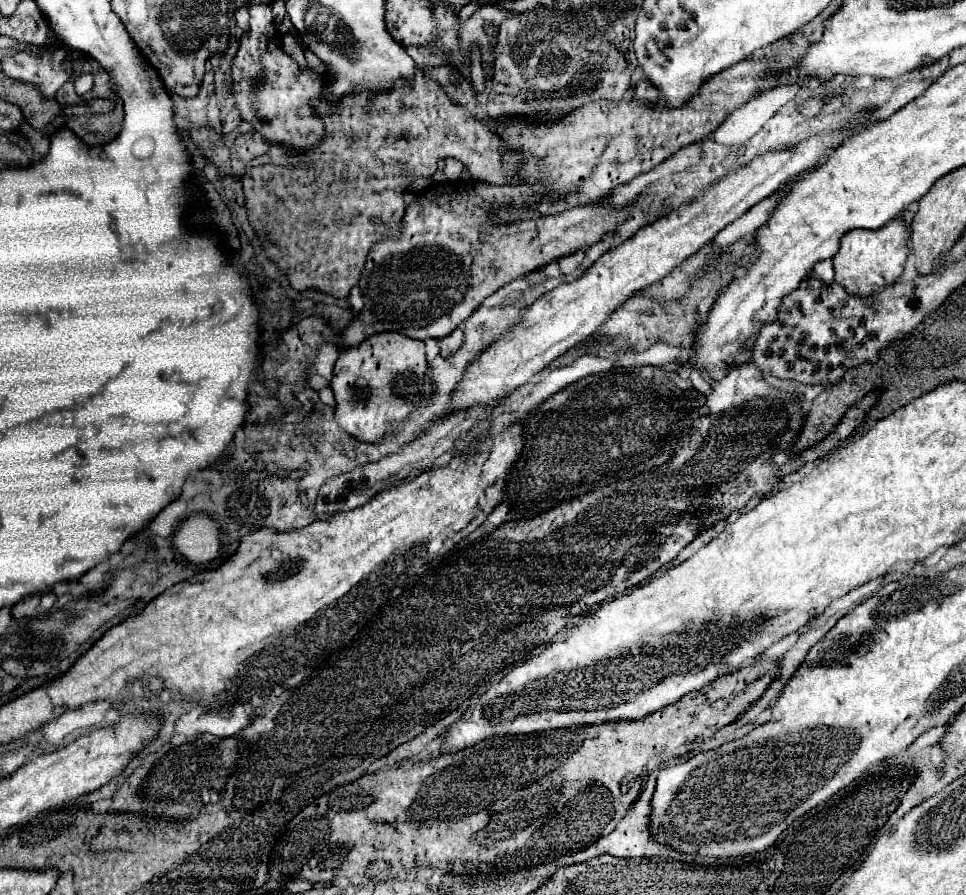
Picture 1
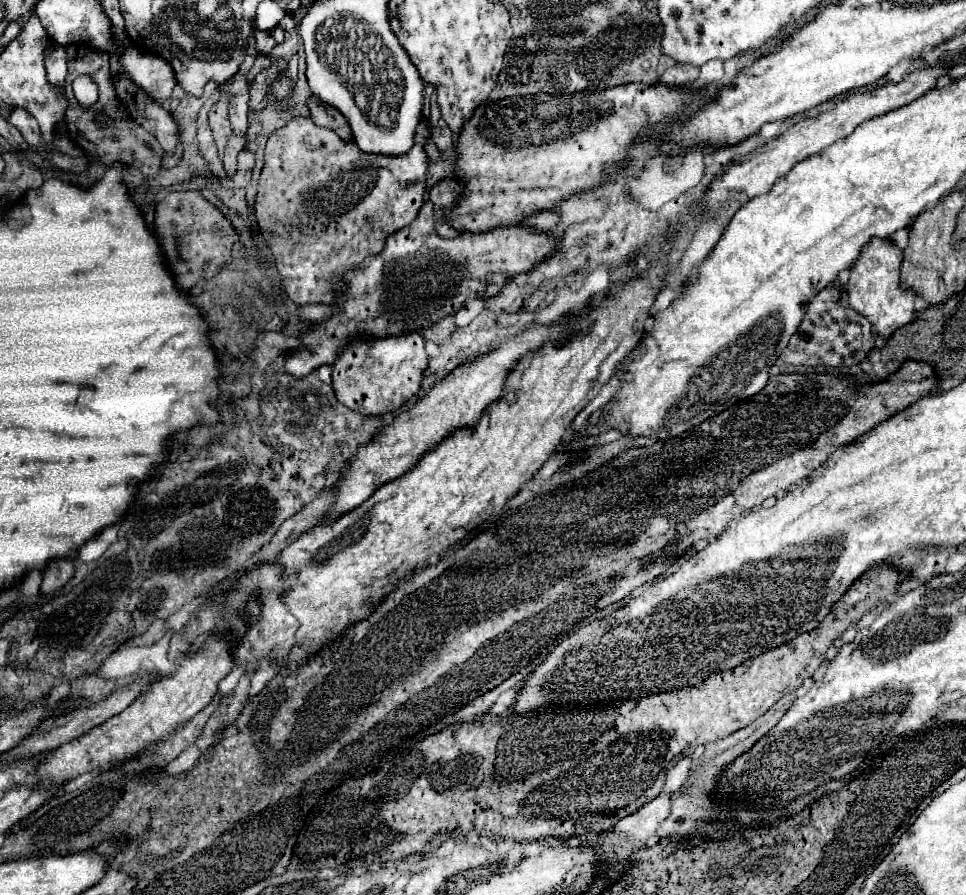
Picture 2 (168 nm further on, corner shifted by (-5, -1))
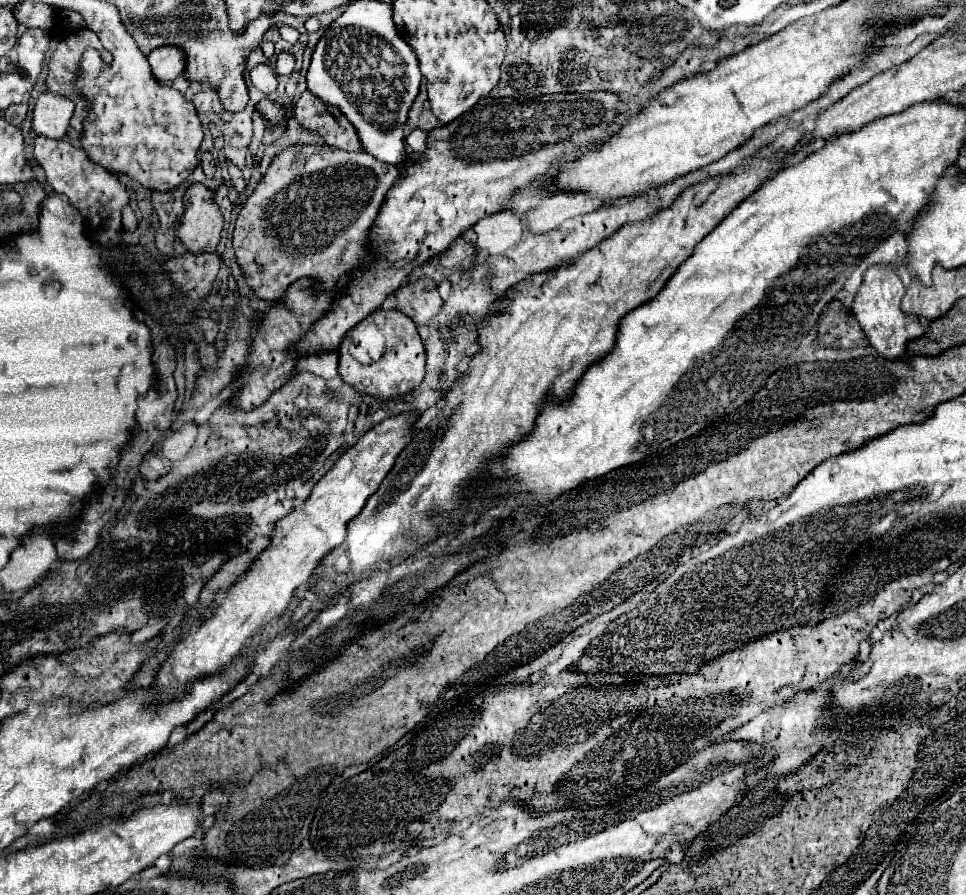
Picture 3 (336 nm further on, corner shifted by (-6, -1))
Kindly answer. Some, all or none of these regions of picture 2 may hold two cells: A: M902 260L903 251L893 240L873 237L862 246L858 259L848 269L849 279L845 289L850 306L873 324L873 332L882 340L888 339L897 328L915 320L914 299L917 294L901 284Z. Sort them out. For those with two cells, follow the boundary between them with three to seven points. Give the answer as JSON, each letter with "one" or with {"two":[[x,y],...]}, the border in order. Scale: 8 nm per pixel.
{"A":"one"}

